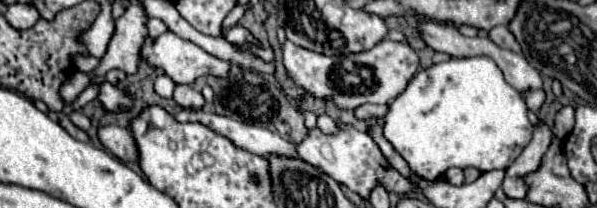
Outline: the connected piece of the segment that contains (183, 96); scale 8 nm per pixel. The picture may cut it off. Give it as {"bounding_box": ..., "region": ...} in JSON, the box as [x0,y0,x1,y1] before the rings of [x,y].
{"bounding_box":[174,84,204,108],"region":[[[178,84],[174,90],[174,100],[186,108],[202,108],[204,106],[204,98],[200,92],[196,92],[192,86],[188,84]]]}

